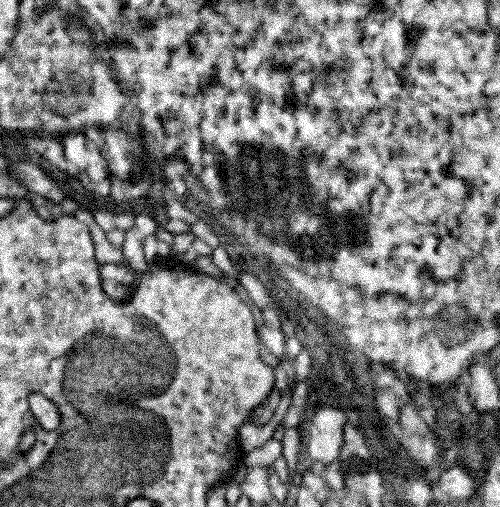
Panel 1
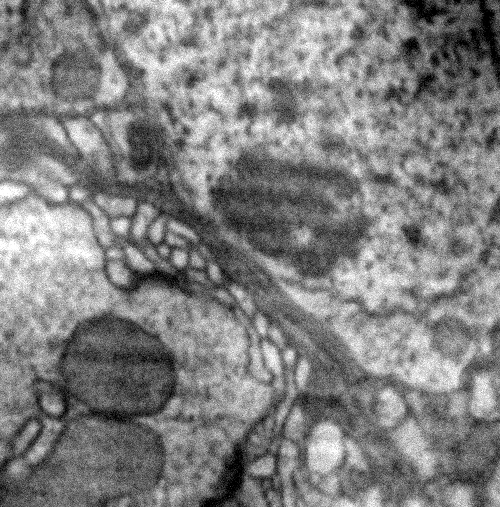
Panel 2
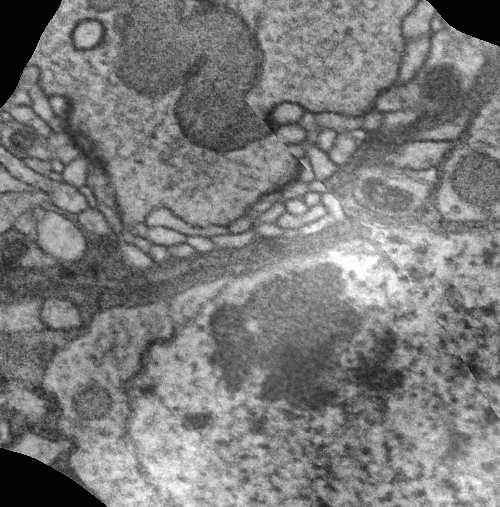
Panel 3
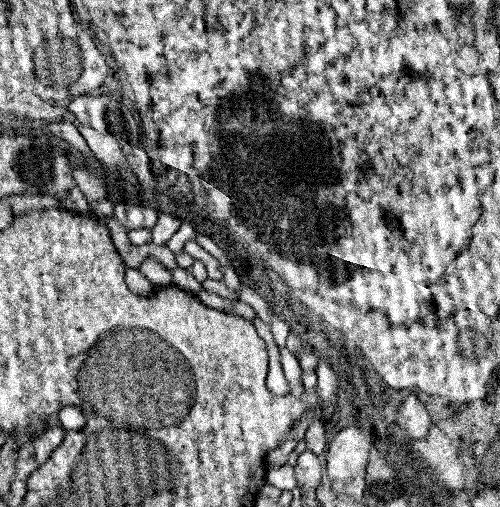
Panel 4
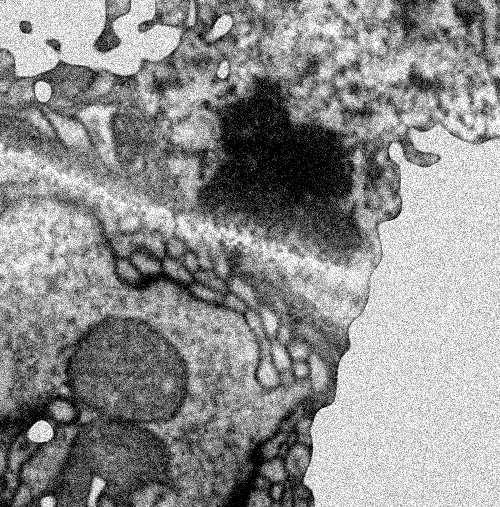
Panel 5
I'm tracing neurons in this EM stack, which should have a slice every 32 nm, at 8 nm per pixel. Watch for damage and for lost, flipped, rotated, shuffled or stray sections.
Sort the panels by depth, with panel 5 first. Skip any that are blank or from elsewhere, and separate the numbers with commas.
5, 4, 3, 2, 1

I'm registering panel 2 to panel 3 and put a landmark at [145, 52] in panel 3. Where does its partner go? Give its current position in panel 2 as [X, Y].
[123, 468]

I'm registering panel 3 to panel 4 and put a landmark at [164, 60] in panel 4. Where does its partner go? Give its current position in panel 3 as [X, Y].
[426, 273]

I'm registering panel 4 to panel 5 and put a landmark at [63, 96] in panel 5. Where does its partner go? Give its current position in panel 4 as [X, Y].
[54, 88]

